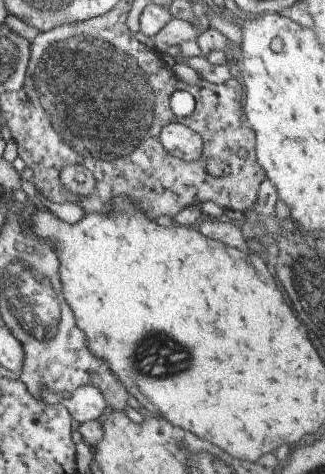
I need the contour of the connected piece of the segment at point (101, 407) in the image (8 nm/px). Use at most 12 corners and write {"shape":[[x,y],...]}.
{"shape":[[93,384],[65,398],[73,420],[97,421],[109,410]]}

